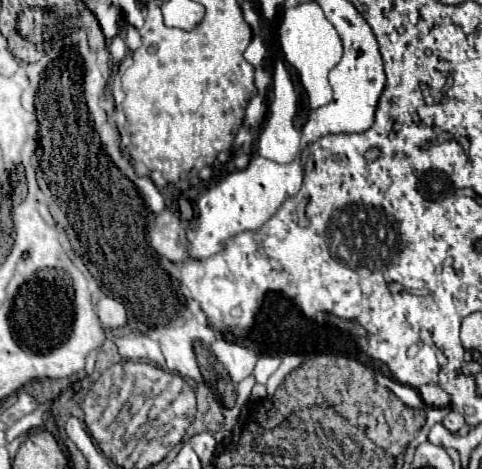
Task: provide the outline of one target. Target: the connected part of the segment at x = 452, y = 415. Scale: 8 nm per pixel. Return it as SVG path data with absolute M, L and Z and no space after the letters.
M450 411L450 413L444 417L442 425L444 425L450 433L456 433L456 431L464 425L464 419L462 419L462 415L460 415L458 411Z

